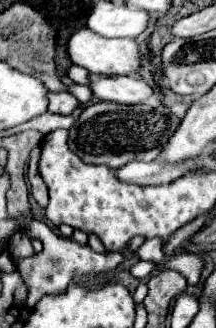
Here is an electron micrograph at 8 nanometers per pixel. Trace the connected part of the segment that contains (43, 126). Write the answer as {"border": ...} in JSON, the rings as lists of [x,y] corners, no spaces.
{"border":[[[43,113],[43,115],[39,115],[39,117],[35,117],[35,119],[27,121],[27,123],[23,123],[23,125],[19,127],[19,131],[35,129],[35,131],[47,135],[47,133],[51,133],[51,131],[55,131],[55,129],[71,129],[73,123],[75,123],[75,117],[71,117],[71,115],[69,115],[69,117],[63,117],[63,115]]]}

